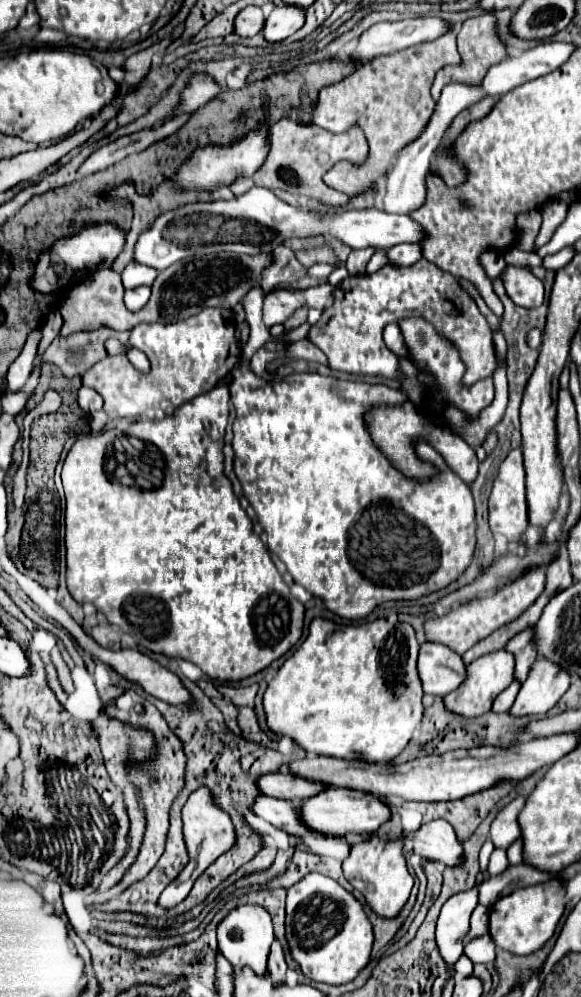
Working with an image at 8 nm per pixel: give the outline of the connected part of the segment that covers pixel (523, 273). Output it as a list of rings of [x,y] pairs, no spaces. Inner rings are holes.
[[[506,266],[504,286],[516,306],[536,308],[544,302],[544,286],[528,268]]]

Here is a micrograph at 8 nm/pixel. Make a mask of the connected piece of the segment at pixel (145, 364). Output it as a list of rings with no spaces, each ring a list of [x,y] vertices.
[[[130,346],[130,350],[128,350],[126,356],[128,356],[128,360],[130,360],[140,372],[148,372],[148,370],[150,370],[150,362],[148,362],[146,354],[140,352],[138,348],[132,348],[132,346]]]

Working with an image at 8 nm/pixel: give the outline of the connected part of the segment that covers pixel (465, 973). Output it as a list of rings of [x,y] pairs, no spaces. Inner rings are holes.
[[[460,956],[460,960],[456,962],[456,976],[458,978],[468,978],[472,976],[472,962],[466,958],[466,956]]]

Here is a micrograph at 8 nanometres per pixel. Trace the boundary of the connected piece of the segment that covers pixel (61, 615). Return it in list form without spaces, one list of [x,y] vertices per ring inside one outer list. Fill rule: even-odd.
[[[60,608],[60,610],[56,612],[54,620],[60,622],[66,630],[72,632],[76,644],[80,644],[82,650],[86,650],[94,660],[100,660],[100,662],[108,664],[108,666],[110,666],[118,676],[122,676],[124,680],[128,680],[128,682],[132,682],[132,684],[144,688],[144,692],[148,692],[148,694],[152,694],[152,696],[156,696],[156,698],[160,698],[160,700],[164,700],[164,702],[172,702],[172,704],[188,702],[188,694],[190,694],[190,692],[182,686],[182,682],[178,680],[178,676],[172,674],[170,670],[166,670],[164,666],[160,666],[160,664],[158,664],[156,660],[152,660],[148,654],[138,652],[138,650],[130,650],[130,648],[122,648],[122,650],[114,652],[114,650],[108,650],[108,648],[98,646],[98,644],[96,644],[96,642],[94,642],[84,630],[82,630],[82,626],[80,626],[80,624],[78,624],[78,622],[76,622],[76,620],[74,620],[64,608]]]

